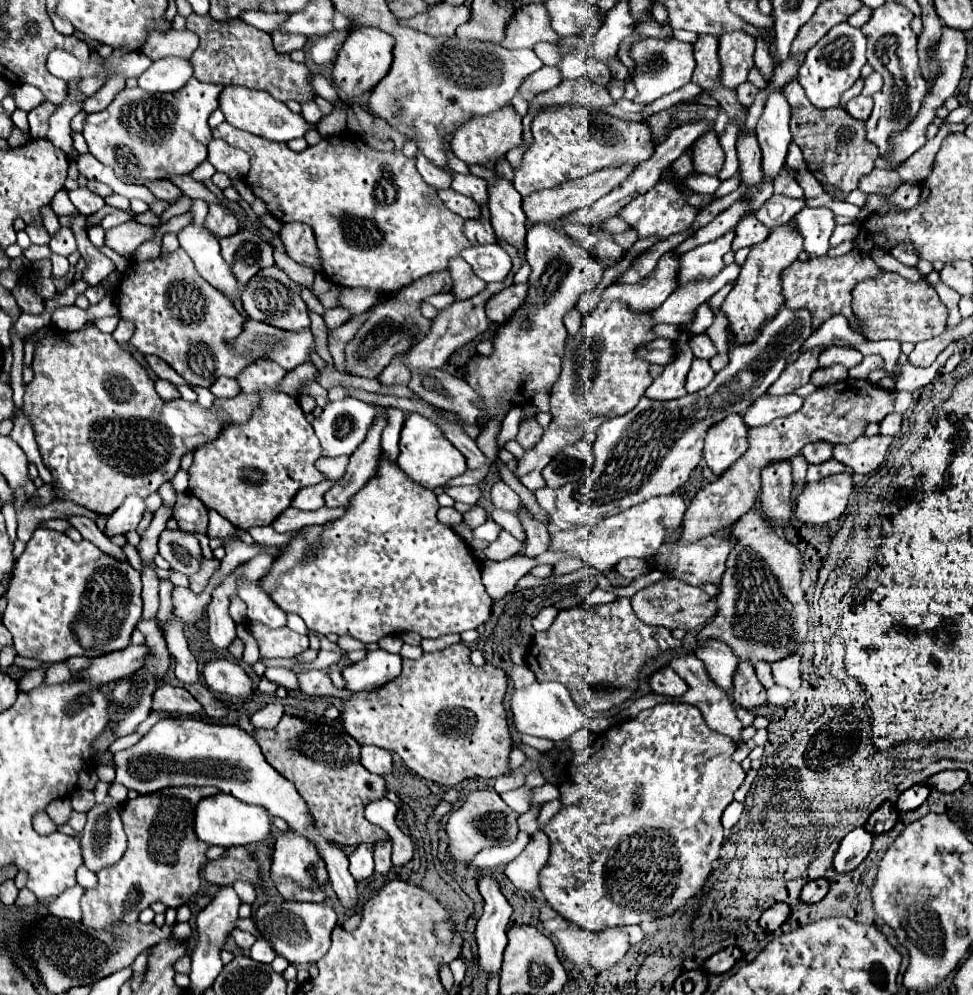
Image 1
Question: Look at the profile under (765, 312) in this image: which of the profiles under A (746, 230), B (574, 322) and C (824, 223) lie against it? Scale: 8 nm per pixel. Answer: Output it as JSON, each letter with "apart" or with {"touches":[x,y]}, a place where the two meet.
{"A":{"touches":[762,240]},"B":"apart","C":{"touches":[796,233]}}

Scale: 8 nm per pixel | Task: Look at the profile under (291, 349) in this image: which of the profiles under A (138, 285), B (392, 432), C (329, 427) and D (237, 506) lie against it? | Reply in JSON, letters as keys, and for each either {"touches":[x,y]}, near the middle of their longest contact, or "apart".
{"A":{"touches":[232,348]},"B":"apart","C":"apart","D":{"touches":[270,361]}}

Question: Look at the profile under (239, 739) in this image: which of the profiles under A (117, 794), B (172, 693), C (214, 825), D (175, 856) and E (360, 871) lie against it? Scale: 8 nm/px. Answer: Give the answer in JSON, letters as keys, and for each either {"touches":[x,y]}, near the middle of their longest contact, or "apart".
{"A":{"touches":[122,784]},"B":{"touches":[191,715]},"C":{"touches":[248,802]},"D":{"touches":[167,787]},"E":{"touches":[350,870]}}

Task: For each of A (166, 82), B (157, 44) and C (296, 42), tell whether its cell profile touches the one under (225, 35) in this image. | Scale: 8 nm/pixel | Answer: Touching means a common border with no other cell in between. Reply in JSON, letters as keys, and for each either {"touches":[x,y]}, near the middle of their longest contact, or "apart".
{"A":{"touches":[191,66]},"B":{"touches":[196,37]},"C":{"touches":[274,48]}}

